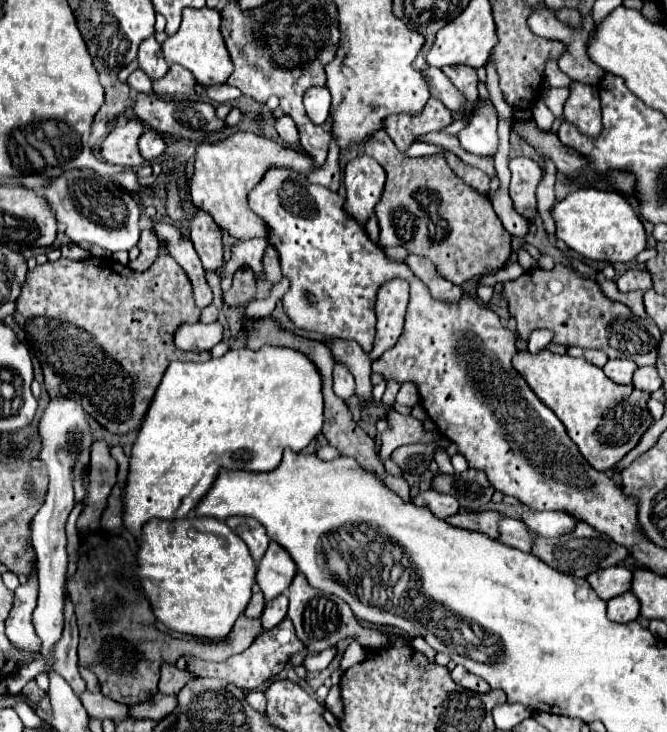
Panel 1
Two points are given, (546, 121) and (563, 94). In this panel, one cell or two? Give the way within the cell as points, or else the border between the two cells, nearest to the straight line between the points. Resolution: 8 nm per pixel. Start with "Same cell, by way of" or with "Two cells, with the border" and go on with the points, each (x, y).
Two cells, with the border (543, 95), (545, 105), (553, 112), (553, 115), (556, 118)

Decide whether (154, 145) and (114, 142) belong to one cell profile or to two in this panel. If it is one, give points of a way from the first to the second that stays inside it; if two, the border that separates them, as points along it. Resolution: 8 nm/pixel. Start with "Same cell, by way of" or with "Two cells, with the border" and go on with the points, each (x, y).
Two cells, with the border (145, 127), (144, 133), (138, 142), (138, 148), (147, 163)

